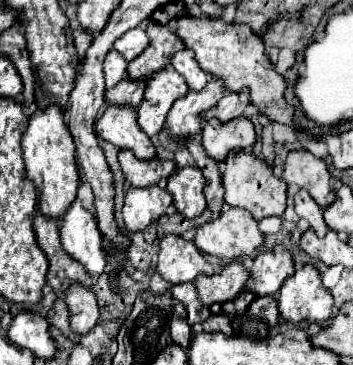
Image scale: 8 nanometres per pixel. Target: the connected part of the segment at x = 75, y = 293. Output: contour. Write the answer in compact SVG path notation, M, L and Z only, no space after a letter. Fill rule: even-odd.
M72 285L66 291L66 305L70 313L70 329L78 335L86 335L96 325L100 311L96 305L96 295L90 289Z

